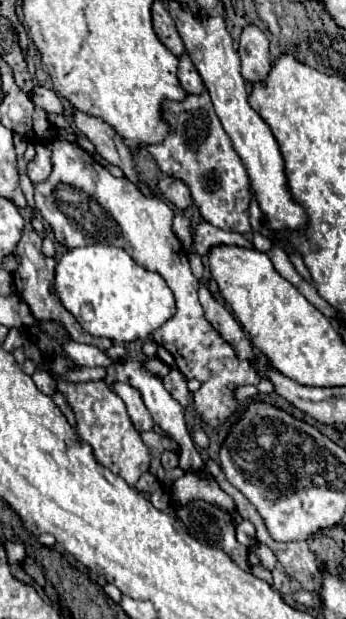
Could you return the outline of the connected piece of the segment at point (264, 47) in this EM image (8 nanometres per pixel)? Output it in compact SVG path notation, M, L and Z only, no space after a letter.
M247 26L241 34L239 42L239 56L241 56L241 74L243 78L253 84L253 70L259 74L259 80L265 84L271 58L269 58L269 40L257 26Z

